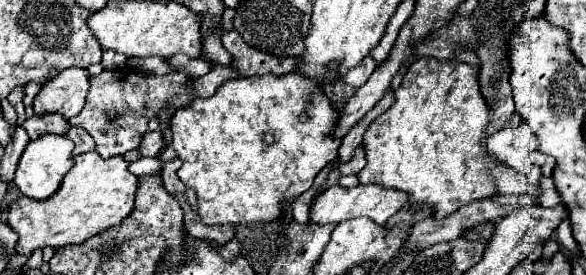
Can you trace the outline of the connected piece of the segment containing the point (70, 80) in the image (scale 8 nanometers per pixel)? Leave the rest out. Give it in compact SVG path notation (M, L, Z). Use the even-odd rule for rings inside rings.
M67 68L41 86L35 96L35 112L61 112L65 120L77 116L89 90L89 72L85 68Z

